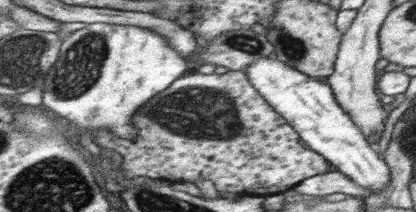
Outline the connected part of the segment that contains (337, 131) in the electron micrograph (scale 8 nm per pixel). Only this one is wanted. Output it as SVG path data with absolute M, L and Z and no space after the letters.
M278 57L260 58L246 72L255 88L274 109L295 125L307 147L320 153L338 171L349 176L356 184L369 188L371 195L376 195L390 182L391 174L385 160L364 138L361 128L336 104L328 84L308 76Z

